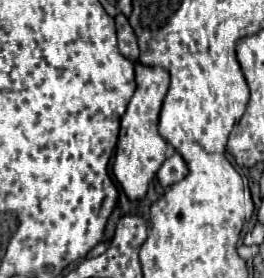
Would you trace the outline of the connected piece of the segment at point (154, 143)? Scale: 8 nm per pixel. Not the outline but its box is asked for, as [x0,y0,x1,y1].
[113,62,169,200]

